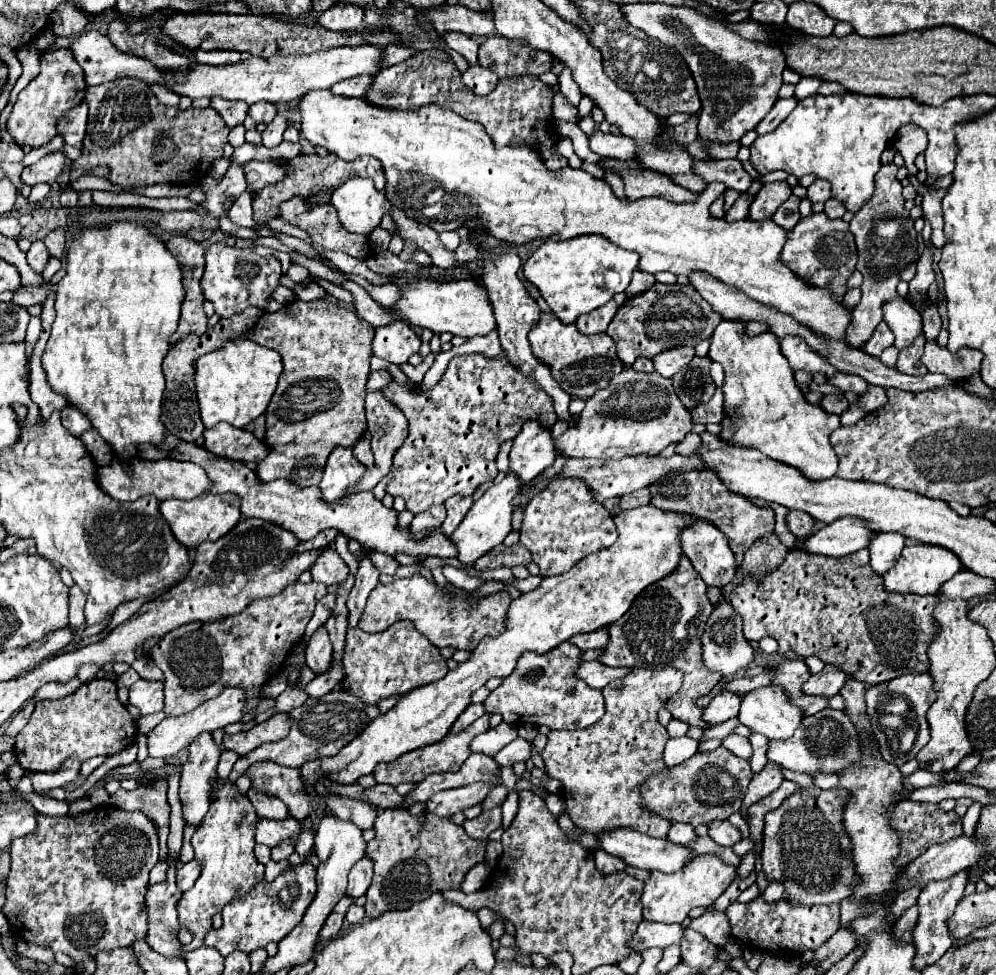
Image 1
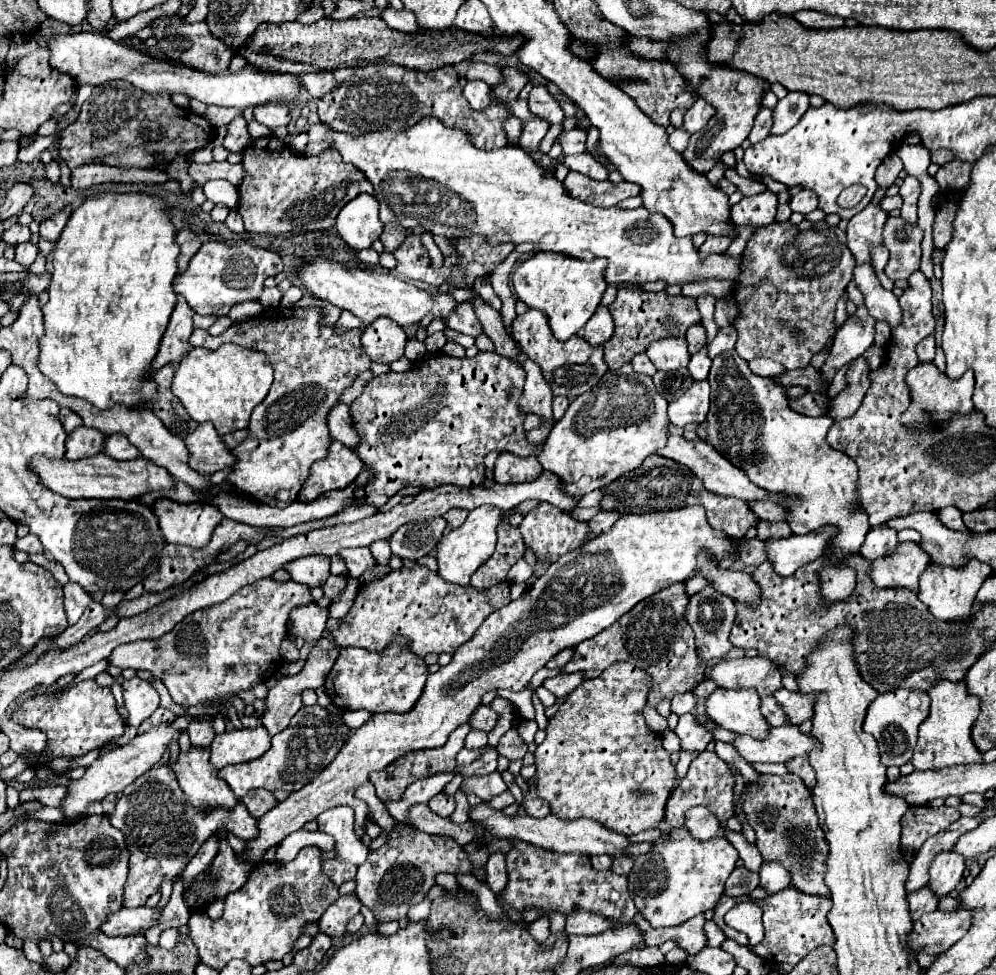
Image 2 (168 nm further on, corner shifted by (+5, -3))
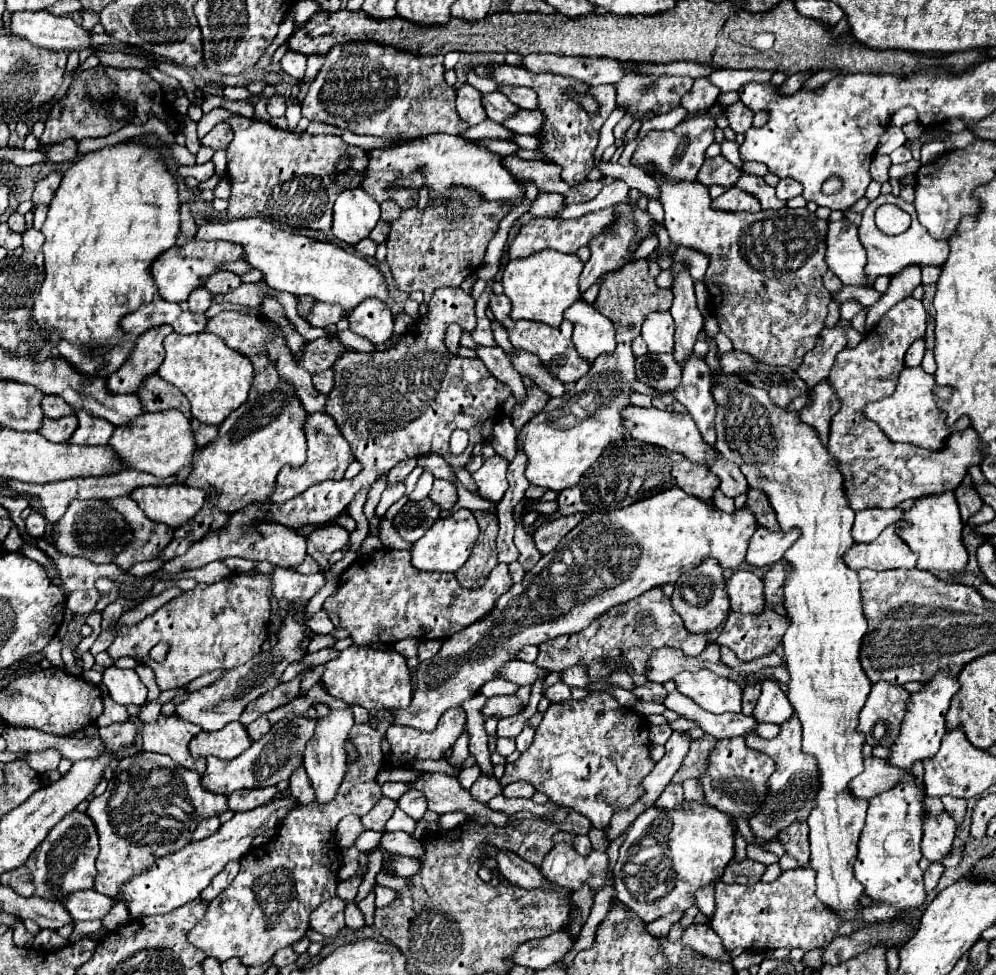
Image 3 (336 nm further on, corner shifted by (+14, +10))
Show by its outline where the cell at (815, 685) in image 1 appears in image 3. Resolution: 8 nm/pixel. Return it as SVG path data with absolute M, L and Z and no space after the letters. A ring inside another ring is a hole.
M764 681L762 683L762 695L758 697L758 703L754 707L752 717L756 717L758 723L776 723L782 725L792 717L794 709L780 689L778 683L774 681Z

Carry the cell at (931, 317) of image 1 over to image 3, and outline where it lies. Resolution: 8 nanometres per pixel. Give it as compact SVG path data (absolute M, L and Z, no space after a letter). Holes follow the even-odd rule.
M918 339L910 345L906 357L904 357L904 365L906 367L918 367L922 363L922 357L924 357L924 341Z

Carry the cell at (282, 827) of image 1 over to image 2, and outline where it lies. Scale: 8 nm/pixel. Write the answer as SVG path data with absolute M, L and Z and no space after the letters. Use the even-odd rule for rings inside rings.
M165 764L151 768L147 774L139 776L123 790L123 798L117 802L115 812L109 816L111 824L119 828L127 838L129 858L129 878L125 884L123 904L127 908L137 908L147 902L147 898L161 888L163 878L173 878L183 872L185 864L195 856L199 846L217 830L227 830L241 840L255 840L259 836L257 818L253 818L247 808L239 802L233 810L211 810L197 812L183 796L173 770Z

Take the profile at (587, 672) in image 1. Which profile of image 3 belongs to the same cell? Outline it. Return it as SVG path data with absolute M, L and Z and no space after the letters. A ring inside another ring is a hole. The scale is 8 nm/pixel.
M516 659L502 665L502 669L498 669L498 673L496 673L496 677L502 677L516 685L532 685L536 679L540 679L544 675L546 675L546 671L538 669L534 663L522 663Z

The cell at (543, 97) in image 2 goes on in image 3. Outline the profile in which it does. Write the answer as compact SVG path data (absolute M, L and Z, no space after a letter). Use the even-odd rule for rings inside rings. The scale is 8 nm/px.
M502 85L500 91L506 93L506 97L510 97L510 101L514 101L514 105L520 105L520 109L536 109L536 105L538 105L534 89L530 89L530 87Z

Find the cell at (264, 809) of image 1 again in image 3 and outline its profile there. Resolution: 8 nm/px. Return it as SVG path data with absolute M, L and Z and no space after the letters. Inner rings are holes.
M264 787L264 789L244 789L244 791L234 791L228 797L228 809L234 813L240 811L250 811L258 805L268 803L274 795L278 793L276 787Z

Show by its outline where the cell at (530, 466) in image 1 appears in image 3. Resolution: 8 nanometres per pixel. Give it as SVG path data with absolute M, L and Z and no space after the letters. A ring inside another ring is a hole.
M494 455L492 459L486 459L484 465L472 473L472 479L476 483L476 493L490 503L498 503L504 491L508 489L506 471L508 463L502 457Z

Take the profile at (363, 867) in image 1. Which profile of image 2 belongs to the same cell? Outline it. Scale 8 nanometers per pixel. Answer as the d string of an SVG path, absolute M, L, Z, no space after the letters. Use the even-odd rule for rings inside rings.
M345 894L339 896L325 912L323 918L319 920L319 930L329 934L329 936L341 936L345 932L345 924L349 918L359 914L361 902L355 894Z

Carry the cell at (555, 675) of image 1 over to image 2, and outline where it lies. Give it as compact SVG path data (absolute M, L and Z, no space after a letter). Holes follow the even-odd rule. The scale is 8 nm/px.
M497 696L497 698L491 702L491 708L499 714L499 722L497 722L497 726L489 732L489 744L495 746L495 744L499 742L499 738L501 738L507 730L513 728L513 724L515 724L519 712L517 712L517 708L515 708L513 702L509 702L509 700L501 698L501 696Z

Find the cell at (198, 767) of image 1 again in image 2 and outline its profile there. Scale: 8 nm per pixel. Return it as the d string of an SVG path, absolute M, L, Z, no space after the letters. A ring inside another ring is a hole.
M193 722L193 724L189 724L187 732L191 738L191 746L195 746L195 748L207 748L215 738L213 726L209 722Z

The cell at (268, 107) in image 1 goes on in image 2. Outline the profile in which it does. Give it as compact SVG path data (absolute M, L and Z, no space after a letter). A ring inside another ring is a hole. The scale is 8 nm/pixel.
M263 104L253 110L255 120L269 130L275 130L283 124L289 124L289 108L285 104Z

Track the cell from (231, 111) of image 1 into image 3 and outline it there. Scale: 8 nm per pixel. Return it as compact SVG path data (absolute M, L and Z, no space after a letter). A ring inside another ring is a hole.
M218 123L206 137L200 139L200 143L204 147L210 147L210 149L218 151L218 149L226 149L228 147L228 143L232 141L232 135L234 133L230 131L230 127L226 123Z

